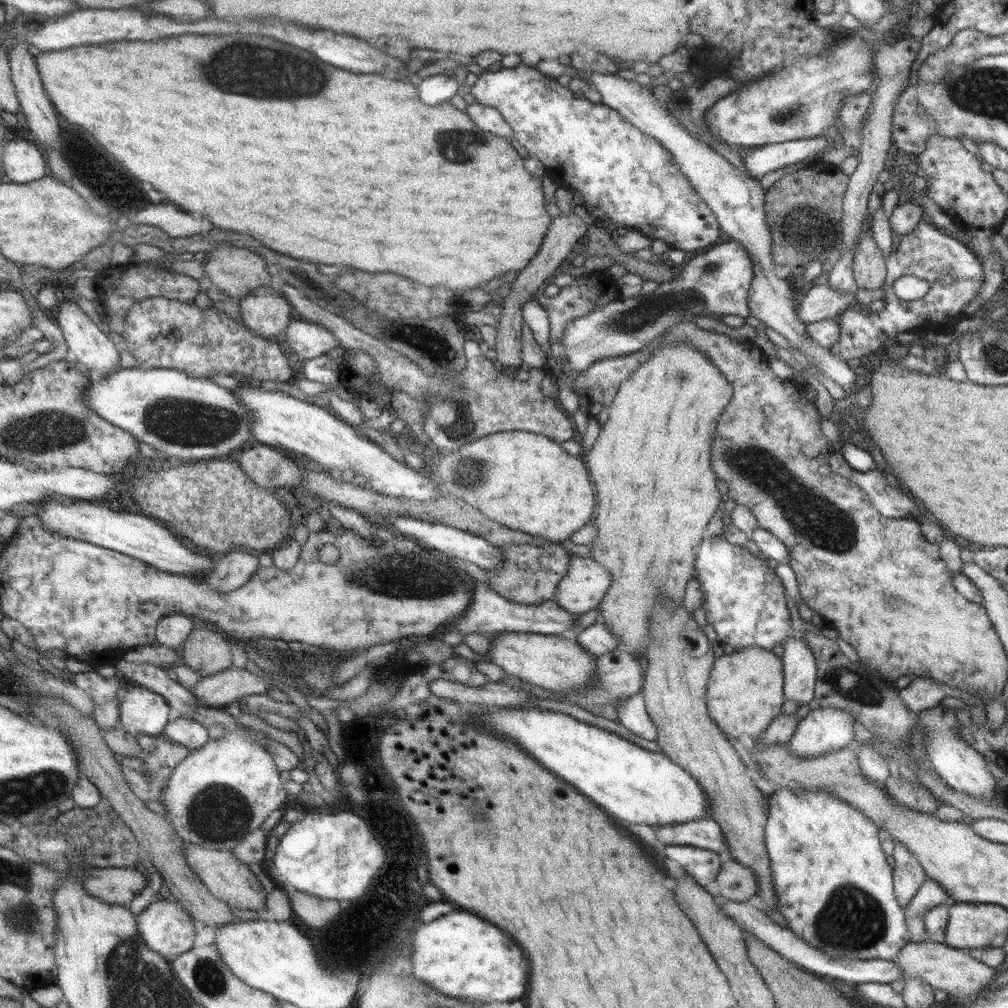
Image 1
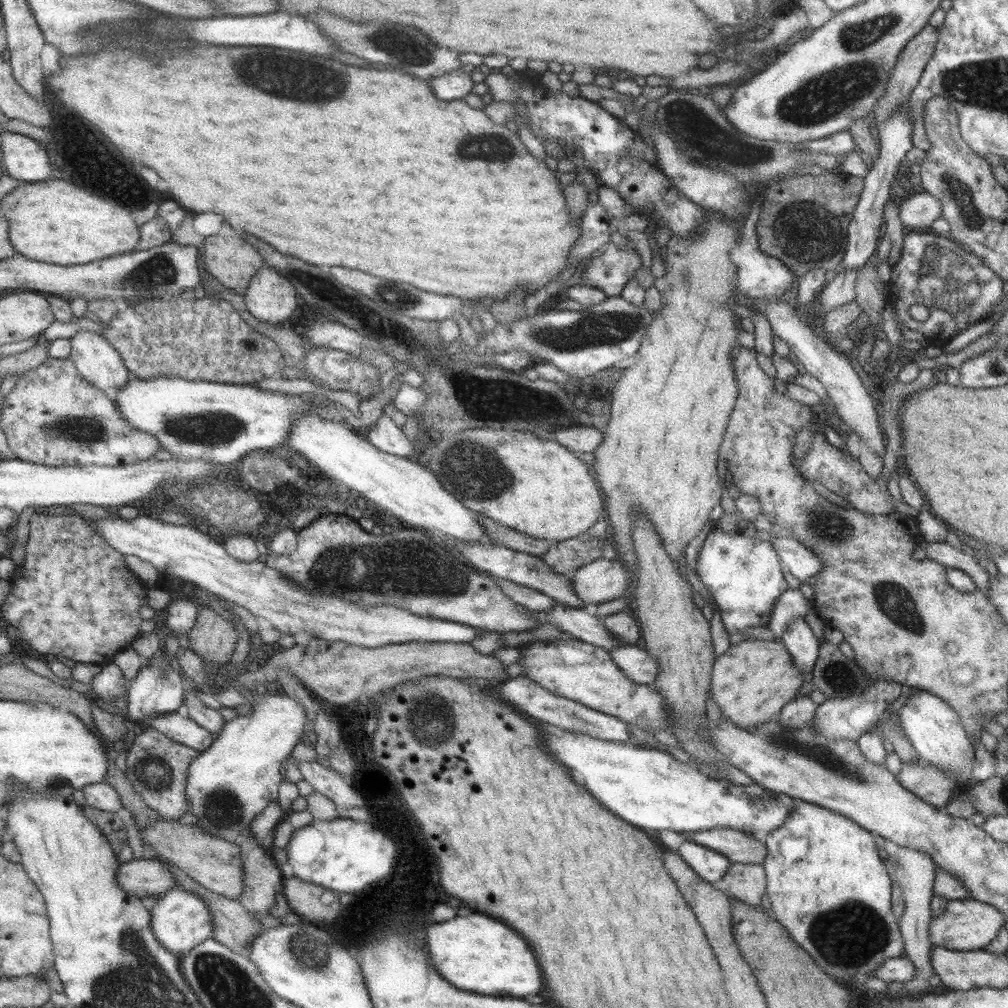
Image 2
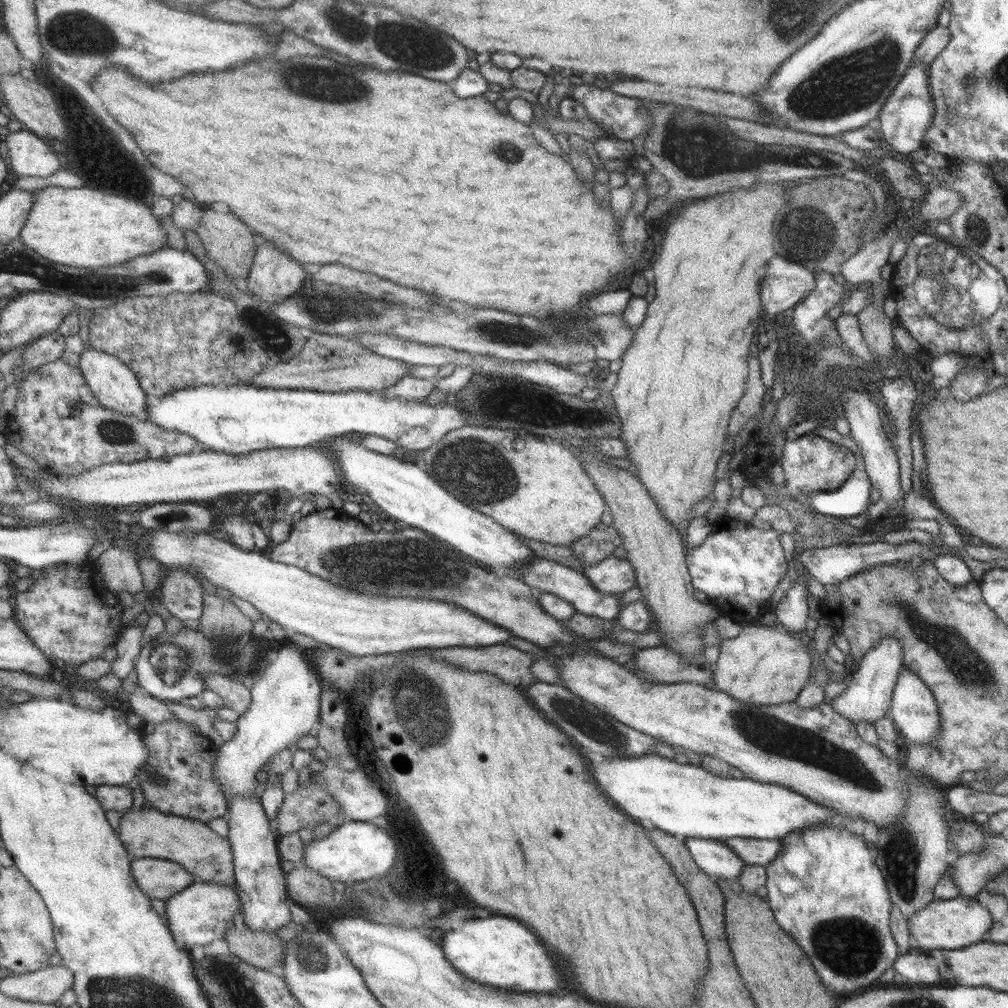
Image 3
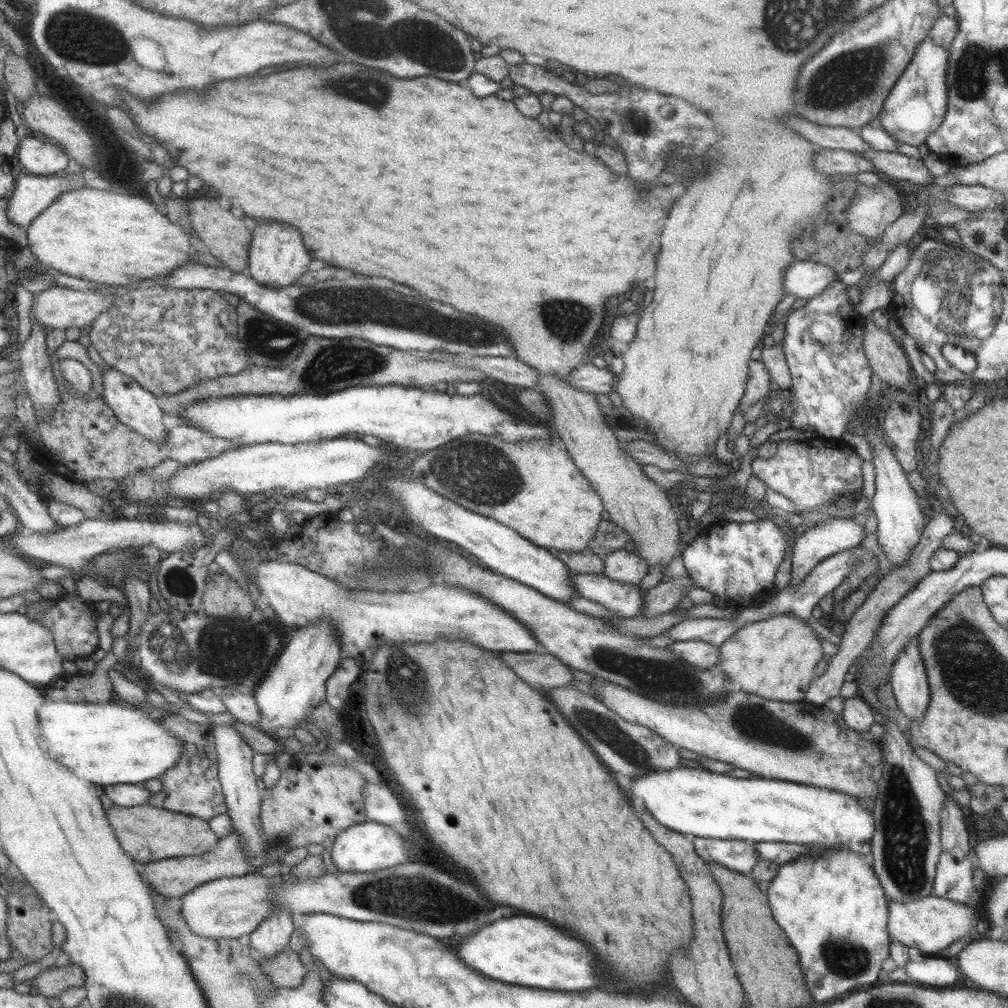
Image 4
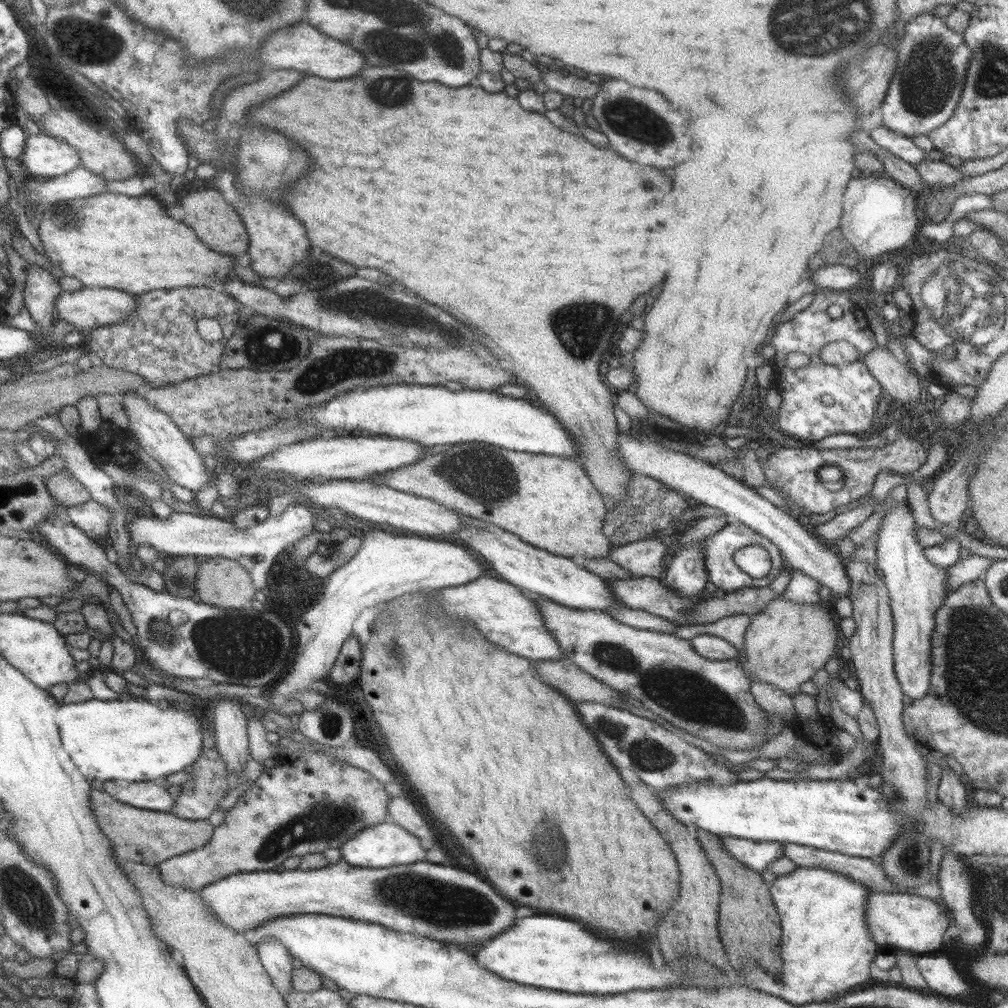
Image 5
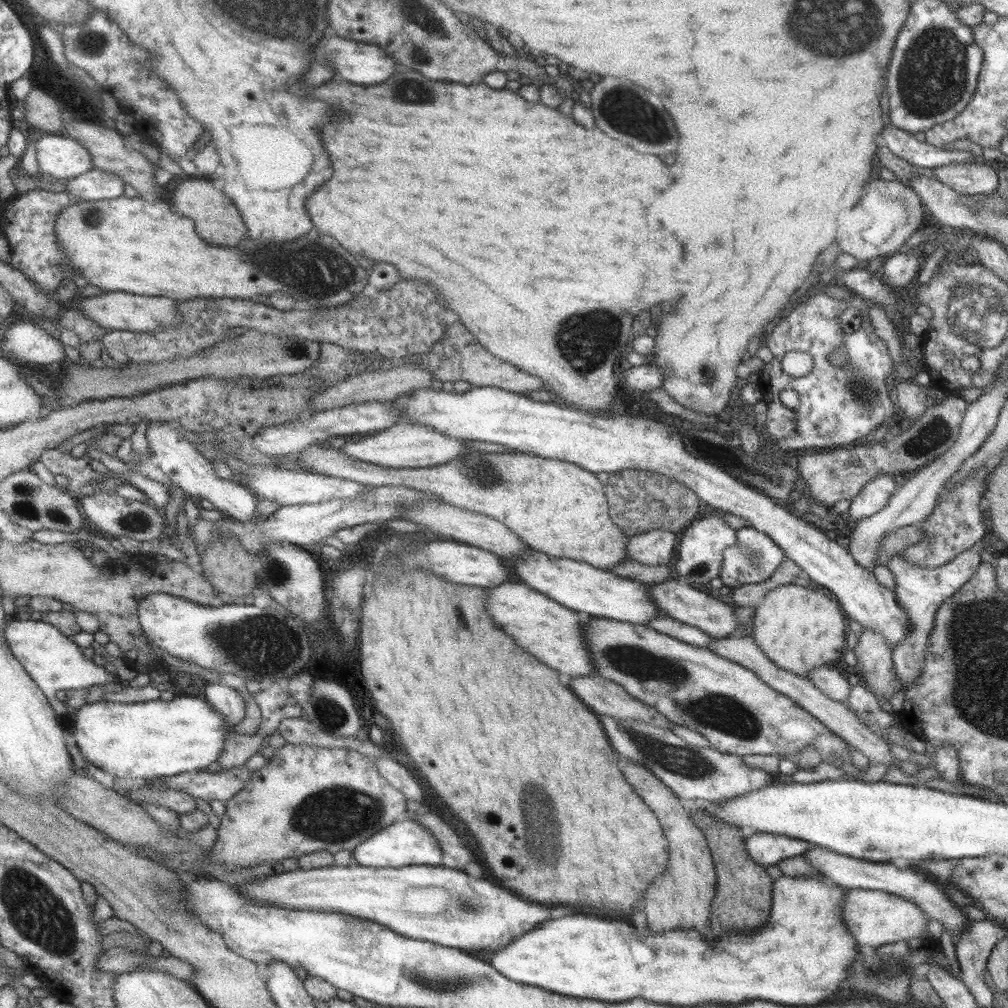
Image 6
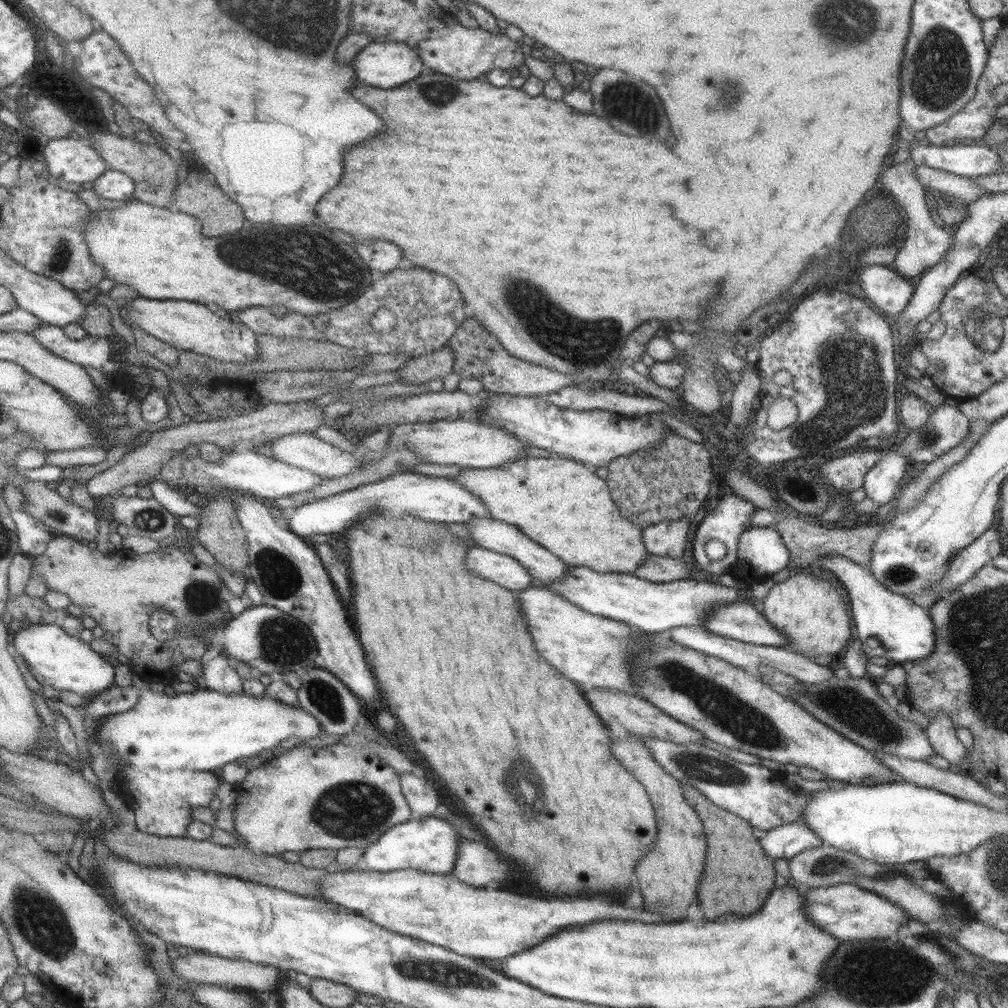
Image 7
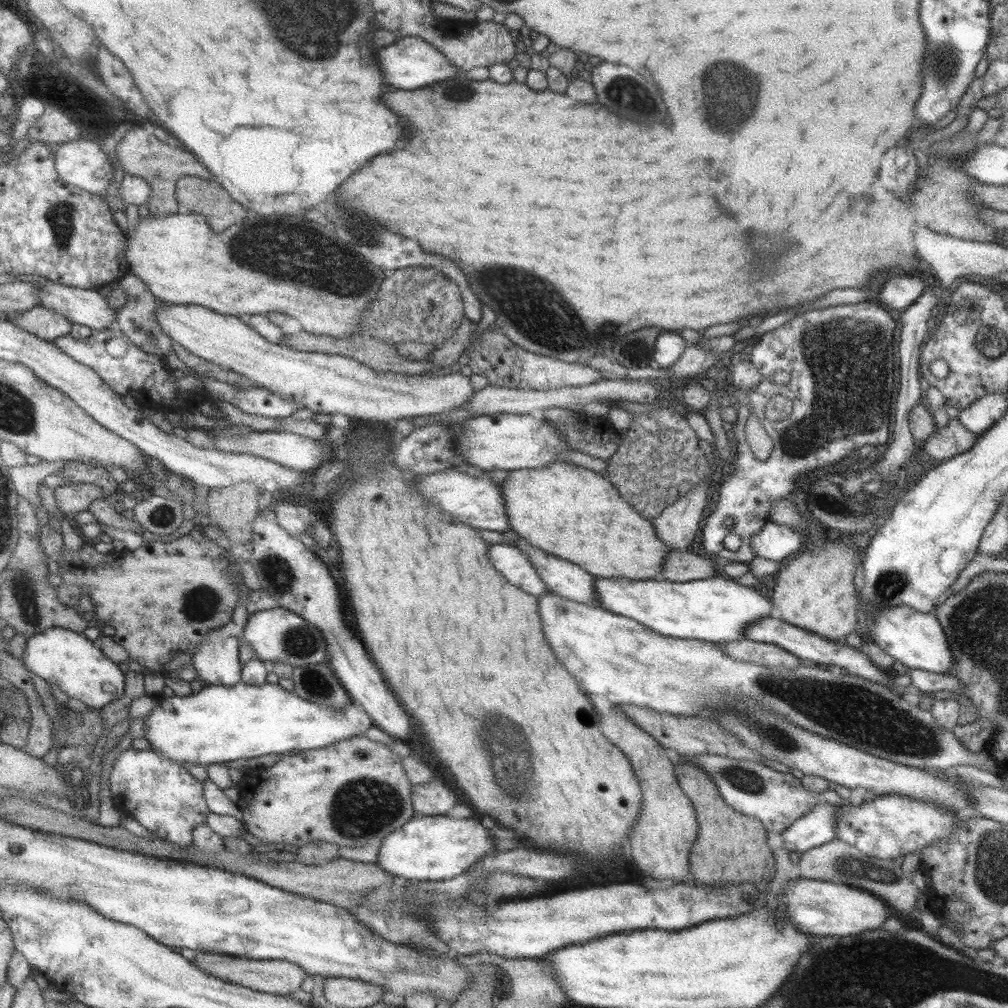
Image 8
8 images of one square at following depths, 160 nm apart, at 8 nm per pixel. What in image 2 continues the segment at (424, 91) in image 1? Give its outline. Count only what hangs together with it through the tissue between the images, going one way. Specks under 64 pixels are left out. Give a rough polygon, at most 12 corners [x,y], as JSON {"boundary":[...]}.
{"boundary":[[461,69],[427,80],[439,100],[461,99],[474,84]]}

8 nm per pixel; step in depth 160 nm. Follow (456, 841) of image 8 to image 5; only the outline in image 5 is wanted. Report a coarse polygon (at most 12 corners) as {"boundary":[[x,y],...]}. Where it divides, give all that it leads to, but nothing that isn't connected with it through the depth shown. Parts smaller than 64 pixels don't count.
{"boundary":[[385,820],[339,848],[357,868],[419,862],[419,841]]}

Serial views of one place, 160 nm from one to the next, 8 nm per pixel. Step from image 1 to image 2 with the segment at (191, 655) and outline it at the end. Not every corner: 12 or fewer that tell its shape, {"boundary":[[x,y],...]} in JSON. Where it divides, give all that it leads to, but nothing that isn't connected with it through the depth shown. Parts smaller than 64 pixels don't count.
{"boundary":[[199,606],[189,650],[211,668],[230,664],[237,631]]}

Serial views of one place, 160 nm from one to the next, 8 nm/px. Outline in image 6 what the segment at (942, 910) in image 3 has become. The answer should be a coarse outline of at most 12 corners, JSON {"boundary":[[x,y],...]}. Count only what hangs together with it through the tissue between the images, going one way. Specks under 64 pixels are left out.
{"boundary":[[844,889],[840,913],[859,946],[921,942],[928,918],[882,890]]}

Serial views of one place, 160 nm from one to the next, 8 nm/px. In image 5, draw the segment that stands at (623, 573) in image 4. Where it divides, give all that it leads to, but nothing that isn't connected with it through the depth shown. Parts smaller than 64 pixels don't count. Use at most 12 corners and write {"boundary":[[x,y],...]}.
{"boundary":[[666,535],[612,547],[607,556],[635,577],[661,579]]}

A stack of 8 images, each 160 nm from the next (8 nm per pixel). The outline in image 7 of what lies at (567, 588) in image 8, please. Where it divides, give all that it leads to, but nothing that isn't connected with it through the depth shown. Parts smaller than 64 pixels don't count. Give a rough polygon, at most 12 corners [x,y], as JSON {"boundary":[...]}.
{"boundary":[[491,517],[463,522],[469,542],[514,558],[536,584],[569,567]]}

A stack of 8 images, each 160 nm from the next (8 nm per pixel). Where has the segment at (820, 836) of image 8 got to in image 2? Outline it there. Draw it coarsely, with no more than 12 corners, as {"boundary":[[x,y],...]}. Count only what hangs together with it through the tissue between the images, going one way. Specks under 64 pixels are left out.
{"boundary":[[688,840],[676,853],[701,880],[723,879],[731,864]]}

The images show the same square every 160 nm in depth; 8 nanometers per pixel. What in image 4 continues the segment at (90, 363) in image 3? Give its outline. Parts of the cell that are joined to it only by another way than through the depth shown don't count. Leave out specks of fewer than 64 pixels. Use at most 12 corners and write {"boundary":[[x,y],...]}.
{"boundary":[[109,366],[102,401],[115,418],[150,441],[166,431],[156,396]]}

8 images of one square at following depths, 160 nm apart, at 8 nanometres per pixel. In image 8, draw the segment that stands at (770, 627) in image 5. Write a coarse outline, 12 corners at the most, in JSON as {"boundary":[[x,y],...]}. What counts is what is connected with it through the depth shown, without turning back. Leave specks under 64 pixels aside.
{"boundary":[[853,546],[788,558],[774,615],[827,640],[854,632]]}

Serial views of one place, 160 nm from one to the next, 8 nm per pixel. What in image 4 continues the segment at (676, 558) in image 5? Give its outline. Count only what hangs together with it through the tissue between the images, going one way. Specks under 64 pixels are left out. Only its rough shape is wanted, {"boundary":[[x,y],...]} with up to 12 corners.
{"boundary":[[673,576],[641,594],[640,612],[657,618],[677,608],[691,579]]}

